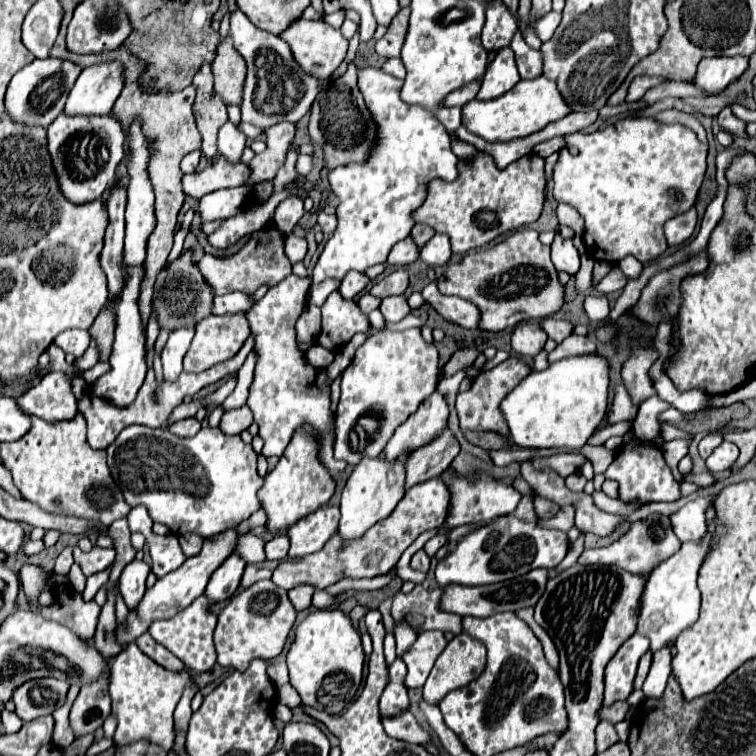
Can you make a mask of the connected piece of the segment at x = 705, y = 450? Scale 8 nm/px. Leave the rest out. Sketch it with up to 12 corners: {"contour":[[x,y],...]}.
{"contour":[[708,434],[698,444],[706,460],[720,442],[720,434]]}

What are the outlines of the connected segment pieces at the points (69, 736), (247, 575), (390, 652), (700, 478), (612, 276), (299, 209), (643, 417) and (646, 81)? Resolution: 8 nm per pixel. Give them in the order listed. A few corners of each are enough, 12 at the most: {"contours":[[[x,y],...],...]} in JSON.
{"contours":[[[70,686],[66,703],[52,714],[52,742],[68,747],[76,739],[69,725],[69,712],[79,691]],[[248,564],[240,588],[250,588],[258,580],[270,578],[270,570]],[[392,620],[386,624],[386,664],[396,660],[396,642],[392,634]],[[710,472],[683,476],[702,488],[712,486],[716,480]],[[618,266],[610,270],[596,286],[602,294],[622,290],[626,276]],[[294,194],[278,204],[274,222],[290,234],[304,214],[304,202]],[[658,396],[638,408],[632,432],[650,442],[660,428],[658,416],[672,408]],[[638,76],[628,88],[626,102],[640,100],[646,90],[668,82],[660,76]]]}

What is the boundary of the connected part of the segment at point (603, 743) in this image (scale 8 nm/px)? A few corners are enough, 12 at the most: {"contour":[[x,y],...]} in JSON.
{"contour":[[600,722],[596,728],[596,750],[604,752],[616,742],[614,726]]}

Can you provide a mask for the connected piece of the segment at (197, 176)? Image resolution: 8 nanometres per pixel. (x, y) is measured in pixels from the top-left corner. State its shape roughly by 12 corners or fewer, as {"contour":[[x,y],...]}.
{"contour":[[220,156],[204,172],[184,174],[182,190],[202,198],[244,184],[246,164],[230,166]]}

